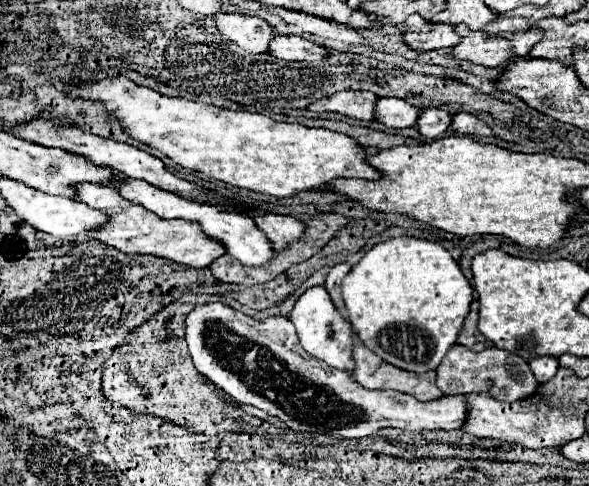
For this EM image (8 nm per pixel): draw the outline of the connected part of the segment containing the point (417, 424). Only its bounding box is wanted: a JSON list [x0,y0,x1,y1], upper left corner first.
[186,302,466,438]

